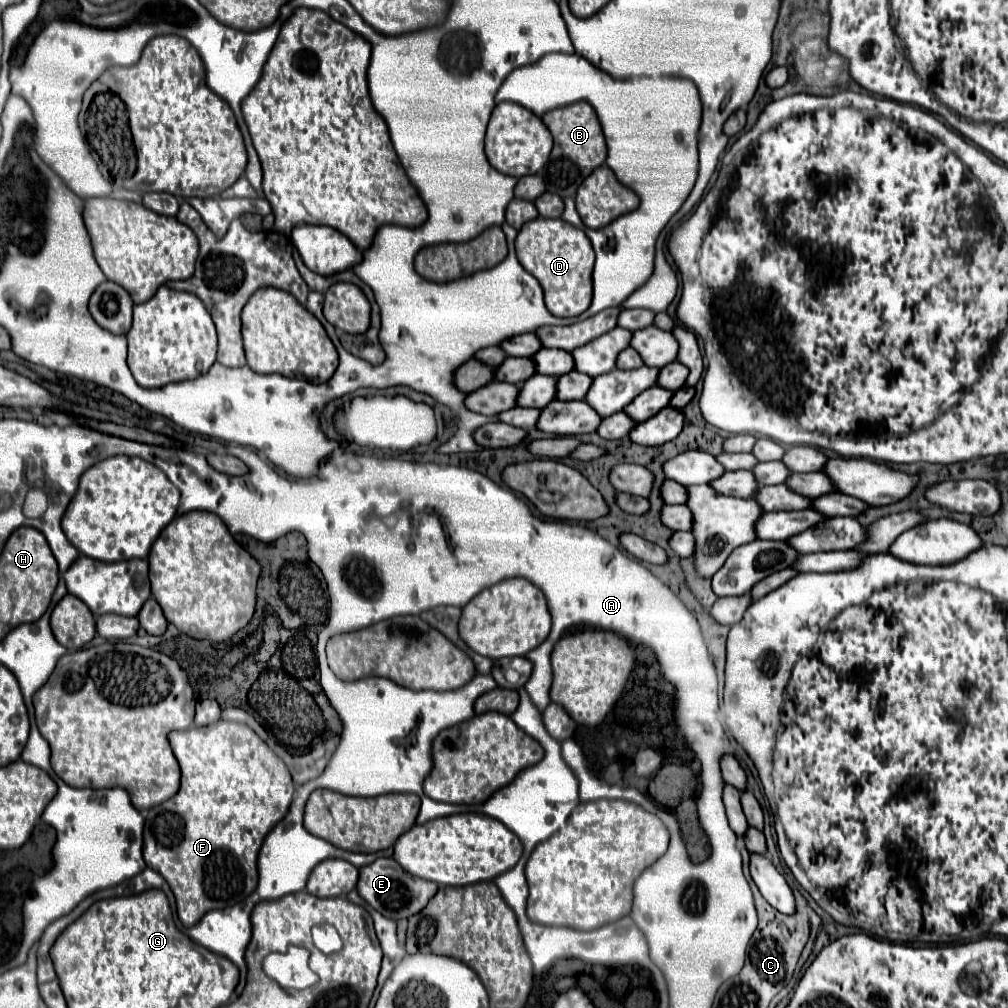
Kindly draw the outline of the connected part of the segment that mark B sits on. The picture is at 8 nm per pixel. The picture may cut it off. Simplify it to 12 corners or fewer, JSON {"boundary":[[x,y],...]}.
{"boundary":[[587,101],[547,111],[553,151],[547,191],[575,197],[605,163],[601,123]]}

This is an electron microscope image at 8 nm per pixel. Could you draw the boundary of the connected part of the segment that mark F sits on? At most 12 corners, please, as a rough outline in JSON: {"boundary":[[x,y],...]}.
{"boundary":[[243,723],[171,731],[143,859],[185,927],[257,887],[295,787]]}

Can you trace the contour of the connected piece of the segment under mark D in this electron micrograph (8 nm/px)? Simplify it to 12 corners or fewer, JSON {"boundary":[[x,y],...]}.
{"boundary":[[563,219],[521,227],[515,253],[555,317],[589,307],[595,253]]}

